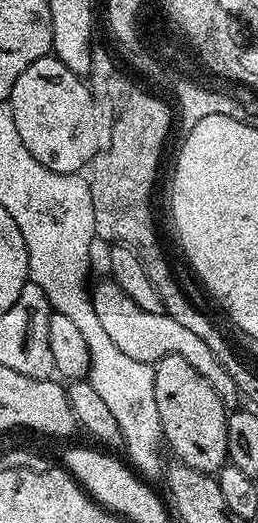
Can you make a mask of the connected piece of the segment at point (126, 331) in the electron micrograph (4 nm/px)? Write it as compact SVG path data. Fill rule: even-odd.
M105 280L98 286L93 286L90 302L92 307L96 307L96 316L100 318L104 331L112 339L112 343L116 343L116 347L120 347L120 351L124 351L124 355L129 355L132 359L140 359L140 363L149 365L154 365L168 355L180 355L180 359L184 359L184 363L196 367L196 371L200 371L200 375L204 379L208 379L208 383L212 383L212 387L223 405L234 407L239 404L239 391L235 383L232 383L231 376L220 367L219 360L208 351L207 344L199 336L195 336L194 332L189 332L182 324L167 317L164 312L144 311L144 307L132 303L132 299L128 299L128 295L124 295L124 291L114 280Z

